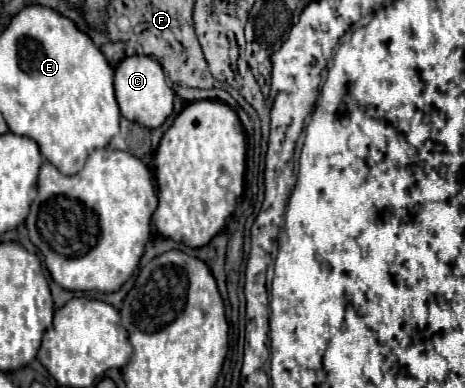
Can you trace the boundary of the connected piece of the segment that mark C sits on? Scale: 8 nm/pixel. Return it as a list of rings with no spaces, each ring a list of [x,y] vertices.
[[[148,55],[126,57],[116,67],[114,89],[116,89],[116,99],[118,99],[122,117],[130,117],[130,121],[138,121],[138,123],[146,125],[148,129],[160,127],[172,113],[174,89],[166,77],[162,65],[154,57],[148,57]]]

